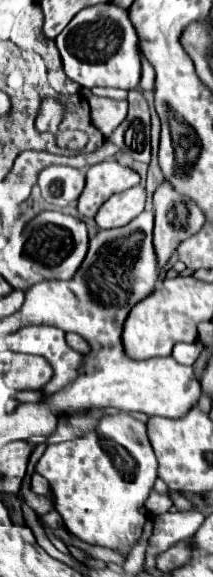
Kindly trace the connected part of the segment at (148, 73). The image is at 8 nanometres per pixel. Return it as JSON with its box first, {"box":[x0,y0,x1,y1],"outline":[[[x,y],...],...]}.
{"box":[139,56,155,90],"outline":[[[141,56],[141,62],[143,62],[143,76],[141,76],[141,82],[139,82],[139,90],[153,90],[153,82],[155,82],[153,66],[143,56]]]}

